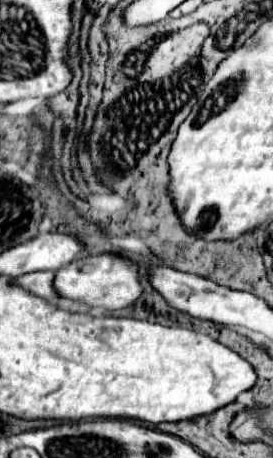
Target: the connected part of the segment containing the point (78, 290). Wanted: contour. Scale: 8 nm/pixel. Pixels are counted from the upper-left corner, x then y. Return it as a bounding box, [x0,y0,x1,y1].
[53,254,143,310]

